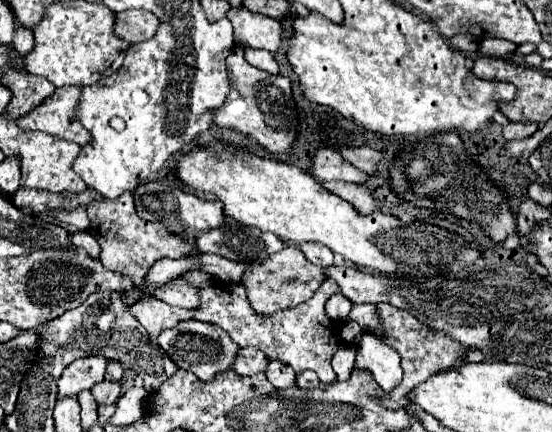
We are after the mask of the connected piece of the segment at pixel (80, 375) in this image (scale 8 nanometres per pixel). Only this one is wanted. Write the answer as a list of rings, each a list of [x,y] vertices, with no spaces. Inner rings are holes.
[[[85,356],[71,362],[61,378],[59,384],[59,398],[61,396],[77,396],[83,390],[91,390],[97,382],[103,380],[107,360],[103,356]]]

